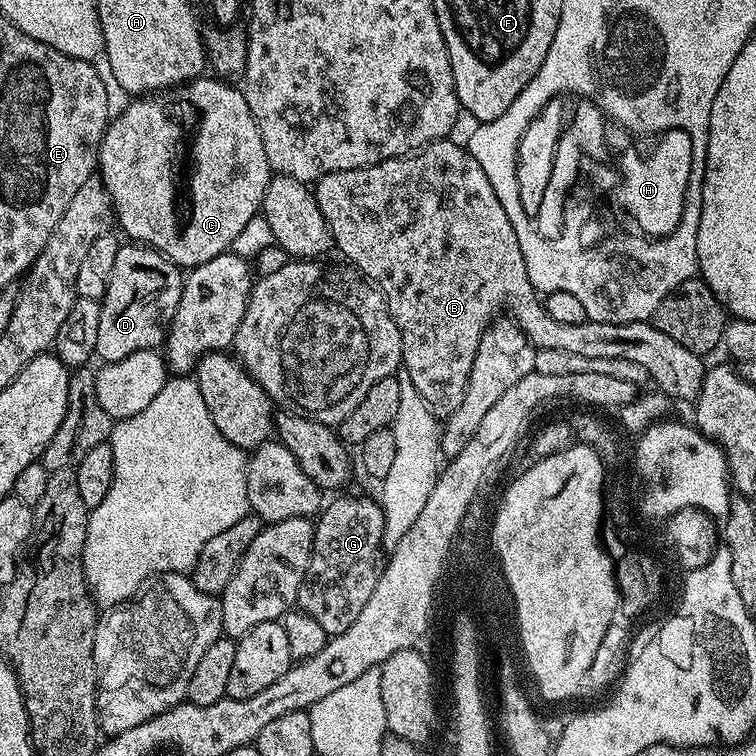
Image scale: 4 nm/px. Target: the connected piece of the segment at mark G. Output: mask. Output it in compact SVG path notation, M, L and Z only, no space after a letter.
M340 496L321 507L314 523L312 553L300 587L298 608L316 619L329 637L334 637L362 614L362 606L370 602L370 594L378 586L386 560L382 544L384 512L375 499Z

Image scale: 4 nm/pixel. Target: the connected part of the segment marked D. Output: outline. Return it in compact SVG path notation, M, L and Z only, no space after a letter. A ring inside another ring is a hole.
M135 242L121 243L118 254L114 261L114 274L110 274L110 282L106 286L106 294L100 301L100 317L98 318L98 346L96 347L96 356L104 362L118 362L122 358L130 358L130 354L138 354L138 350L156 350L168 339L168 327L174 318L174 310L178 310L178 298L182 298L184 289L184 276L181 269L177 268L174 262L170 262L165 256L155 248L149 248Z

